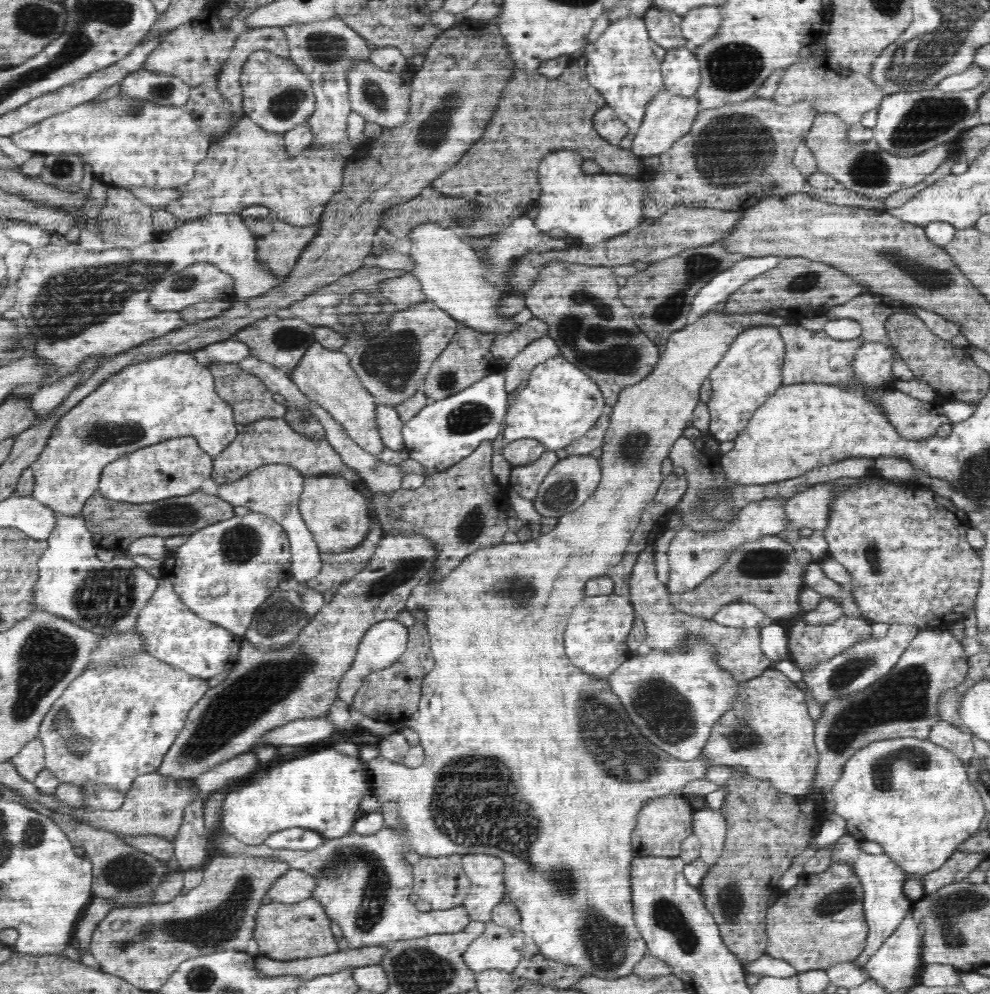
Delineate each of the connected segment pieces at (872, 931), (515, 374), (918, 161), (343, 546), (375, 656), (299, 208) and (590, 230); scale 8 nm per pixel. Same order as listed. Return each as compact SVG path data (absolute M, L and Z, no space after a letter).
M848 833L840 836L834 844L822 846L818 850L830 849L832 851L832 863L850 863L854 867L854 873L860 878L864 890L862 909L868 923L868 936L866 946L860 956L853 962L858 967L866 967L868 959L885 943L885 940L898 928L902 919L910 912L913 902L904 895L904 884L908 878L907 872L900 868L886 853L873 855L861 848L862 842L856 840Z
M542 336L528 344L501 370L505 374L507 392L511 393L516 390L522 380L530 376L537 364L558 354L558 344L550 336Z
M822 113L814 119L810 130L805 134L804 144L810 147L820 171L832 175L836 182L842 183L846 189L878 201L885 201L892 192L922 182L928 174L932 174L940 164L946 162L954 146L954 141L948 141L918 156L902 158L882 150L874 140L869 143L849 144L849 128L850 125L846 125L839 115Z
M336 475L305 477L298 506L321 553L348 552L365 542L370 530L368 501L349 480Z
M396 619L381 620L373 624L364 633L361 643L358 644L352 666L350 666L339 682L338 694L340 700L343 700L344 703L352 708L353 698L356 696L358 688L362 686L362 680L364 680L365 676L394 664L404 654L404 651L407 649L408 629Z
M242 116L240 122L235 124L232 132L222 142L211 143L206 158L198 163L194 178L176 188L180 192L180 198L176 198L174 202L170 201L163 208L174 214L181 223L214 214L238 214L249 206L264 205L277 214L278 220L292 226L316 224L325 212L331 197L342 190L346 163L357 153L359 146L356 141L348 137L345 141L328 143L319 147L310 145L301 153L290 157L286 153L282 133L268 132L254 123L250 117Z
M572 149L557 150L543 156L537 168L541 195L536 203L539 205L538 216L534 223L540 231L549 232L552 228L561 228L570 238L577 238L583 245L592 246L598 242L606 242L614 236L625 234L636 228L643 220L643 204L649 197L645 180L627 174L598 173L591 175L582 171L584 157Z

